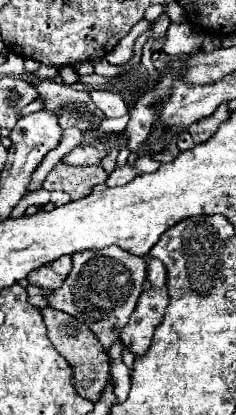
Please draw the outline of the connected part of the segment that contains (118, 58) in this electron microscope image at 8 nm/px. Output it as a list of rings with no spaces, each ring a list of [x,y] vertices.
[[[140,20],[130,32],[128,32],[128,36],[124,36],[118,44],[116,44],[116,48],[106,56],[106,60],[110,62],[110,64],[116,64],[116,66],[124,66],[130,58],[132,58],[132,48],[134,48],[134,42],[136,42],[136,38],[140,36],[140,34],[144,34],[146,30],[148,30],[148,26],[150,26],[150,22],[146,22],[146,20]]]

